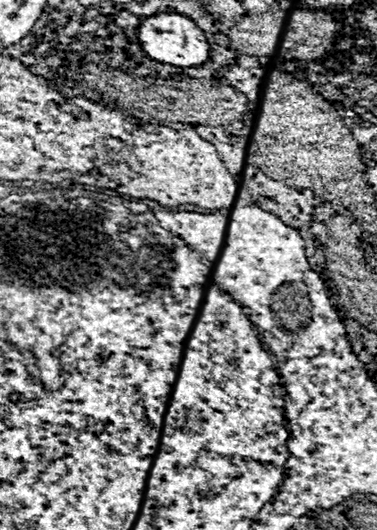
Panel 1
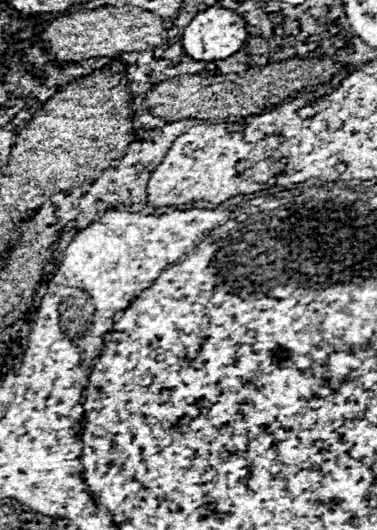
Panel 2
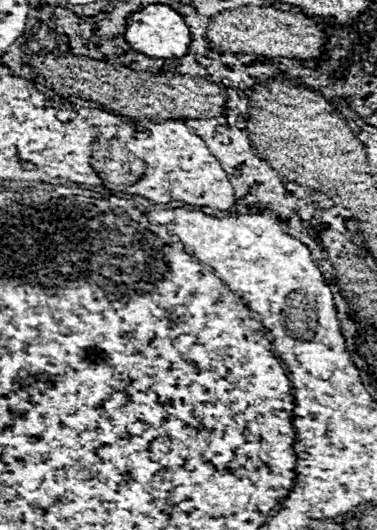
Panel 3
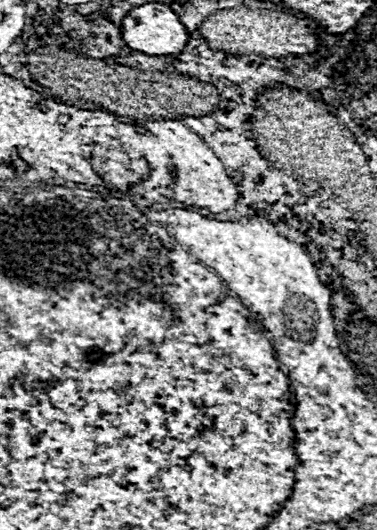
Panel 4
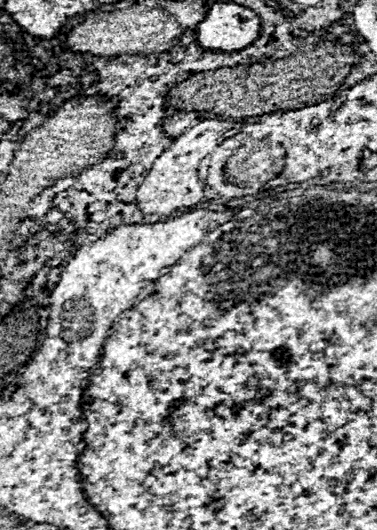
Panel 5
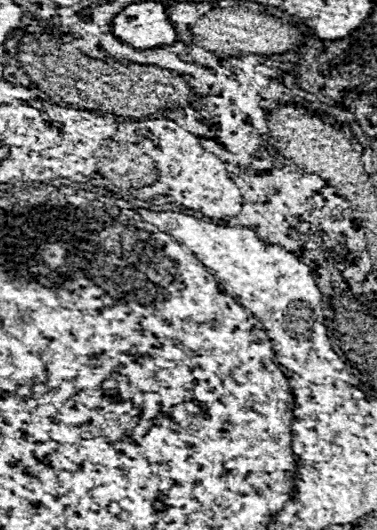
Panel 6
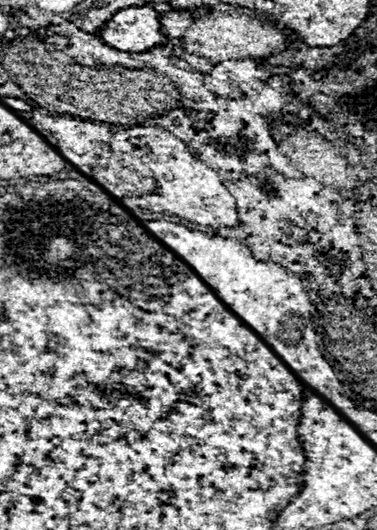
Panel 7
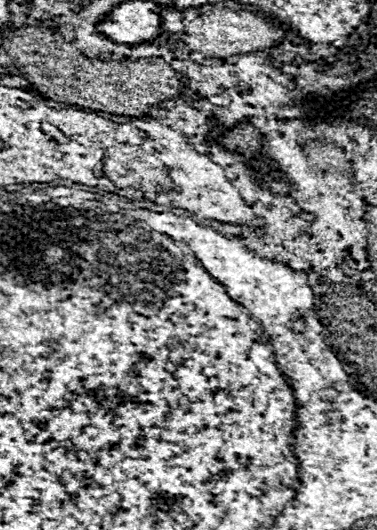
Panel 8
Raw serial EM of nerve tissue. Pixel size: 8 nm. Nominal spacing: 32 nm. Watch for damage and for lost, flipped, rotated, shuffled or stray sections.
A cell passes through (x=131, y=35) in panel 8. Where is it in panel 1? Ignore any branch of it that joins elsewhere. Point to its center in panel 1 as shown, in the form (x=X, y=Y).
(x=170, y=39)

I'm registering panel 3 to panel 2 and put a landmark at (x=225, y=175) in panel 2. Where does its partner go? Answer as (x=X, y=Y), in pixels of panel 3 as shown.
(x=151, y=175)

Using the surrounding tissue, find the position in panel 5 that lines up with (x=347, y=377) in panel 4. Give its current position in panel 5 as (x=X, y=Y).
(x=29, y=377)

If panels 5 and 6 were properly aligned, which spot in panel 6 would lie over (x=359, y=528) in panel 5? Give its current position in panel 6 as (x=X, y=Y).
(x=17, y=528)

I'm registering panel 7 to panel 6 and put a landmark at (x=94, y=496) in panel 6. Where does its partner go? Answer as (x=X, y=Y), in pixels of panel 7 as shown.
(x=98, y=491)

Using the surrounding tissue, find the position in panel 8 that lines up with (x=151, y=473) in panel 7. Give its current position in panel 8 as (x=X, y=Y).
(x=145, y=480)

